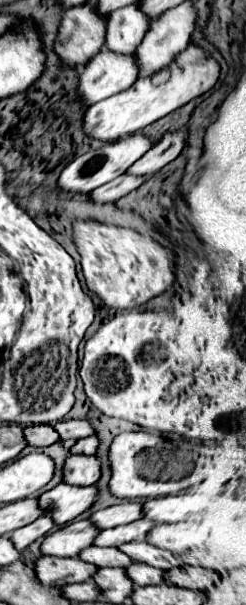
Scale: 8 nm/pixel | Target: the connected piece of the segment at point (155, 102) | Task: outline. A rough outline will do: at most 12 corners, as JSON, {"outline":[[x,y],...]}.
{"outline":[[189,45],[163,71],[87,107],[89,139],[137,133],[209,91],[219,65]]}

